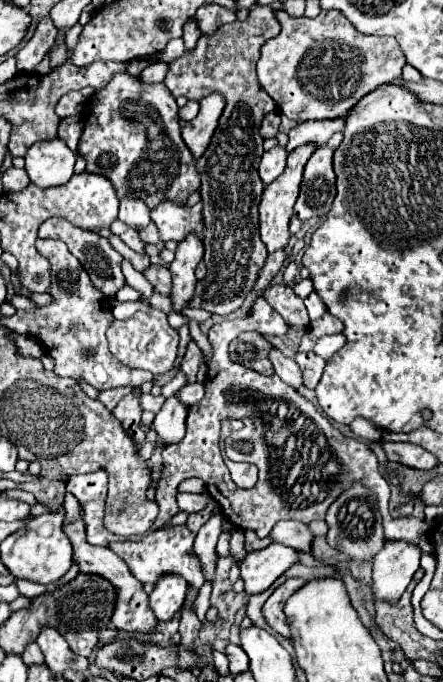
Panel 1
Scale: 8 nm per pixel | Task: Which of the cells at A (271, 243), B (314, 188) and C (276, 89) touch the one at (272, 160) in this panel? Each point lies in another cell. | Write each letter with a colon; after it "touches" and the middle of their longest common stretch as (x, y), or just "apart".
A: touches (281, 173)
B: apart
C: apart

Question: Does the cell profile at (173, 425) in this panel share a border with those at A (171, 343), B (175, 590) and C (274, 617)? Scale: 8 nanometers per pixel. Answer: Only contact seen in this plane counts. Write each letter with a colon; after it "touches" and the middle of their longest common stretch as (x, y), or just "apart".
A: apart
B: apart
C: apart

